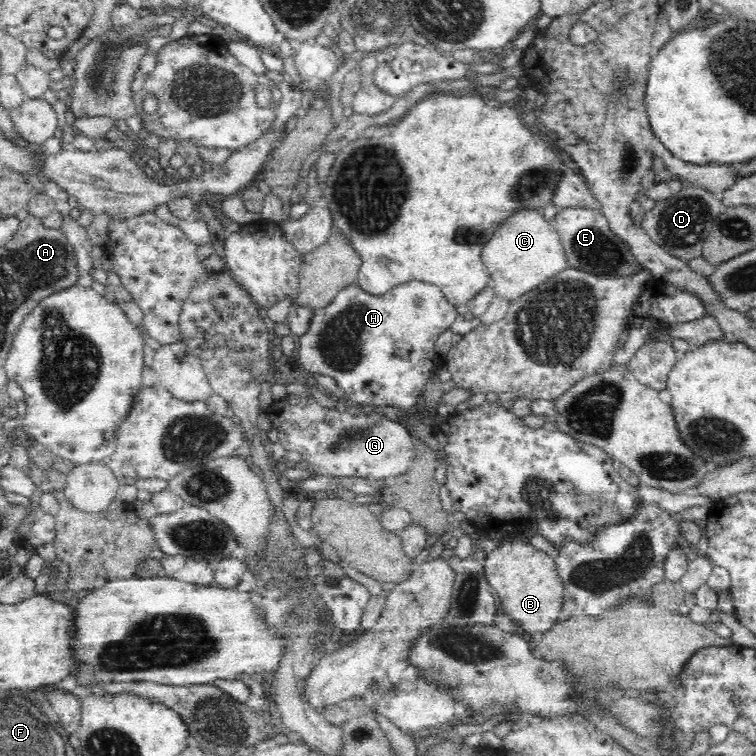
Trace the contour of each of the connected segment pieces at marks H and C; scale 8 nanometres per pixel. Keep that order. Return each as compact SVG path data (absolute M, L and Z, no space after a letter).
M412 280L411 282L400 284L396 286L392 291L386 292L386 294L374 295L366 292L357 284L346 286L340 290L334 300L330 304L327 304L324 308L317 308L312 310L310 330L300 336L299 342L299 360L305 373L320 373L330 378L334 378L334 382L338 385L339 390L344 394L344 400L349 404L356 404L369 408L371 406L392 406L397 409L402 409L408 414L418 415L418 402L420 396L422 396L422 390L428 382L428 378L434 374L434 368L436 368L436 339L445 330L450 328L452 322L457 318L456 306L450 304L450 301L444 296L442 290L428 282L422 282L420 280Z
M534 210L520 212L522 216L512 218L502 232L496 232L494 240L482 252L482 260L494 279L495 293L509 302L520 299L568 268L564 245L552 222Z

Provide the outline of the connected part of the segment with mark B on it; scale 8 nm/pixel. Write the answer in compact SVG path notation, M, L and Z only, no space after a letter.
M505 541L487 554L484 570L506 614L523 632L545 633L560 622L565 585L557 571L555 561L546 551L538 550L531 544L522 544L522 542L511 544Z

